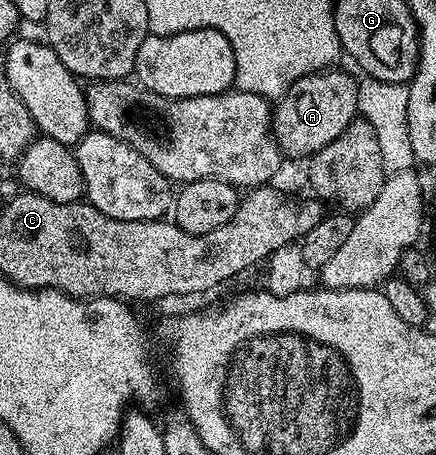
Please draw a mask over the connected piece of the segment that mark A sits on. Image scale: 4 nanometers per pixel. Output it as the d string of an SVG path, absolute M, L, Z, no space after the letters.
M327 69L300 77L287 89L285 95L277 100L276 106L272 111L272 130L274 139L278 143L278 148L282 150L283 156L287 160L302 158L305 160L307 157L314 156L317 151L324 149L332 141L336 141L336 137L340 137L344 133L344 129L348 129L348 125L359 118L359 80L357 78L353 79L346 71L338 70Z

